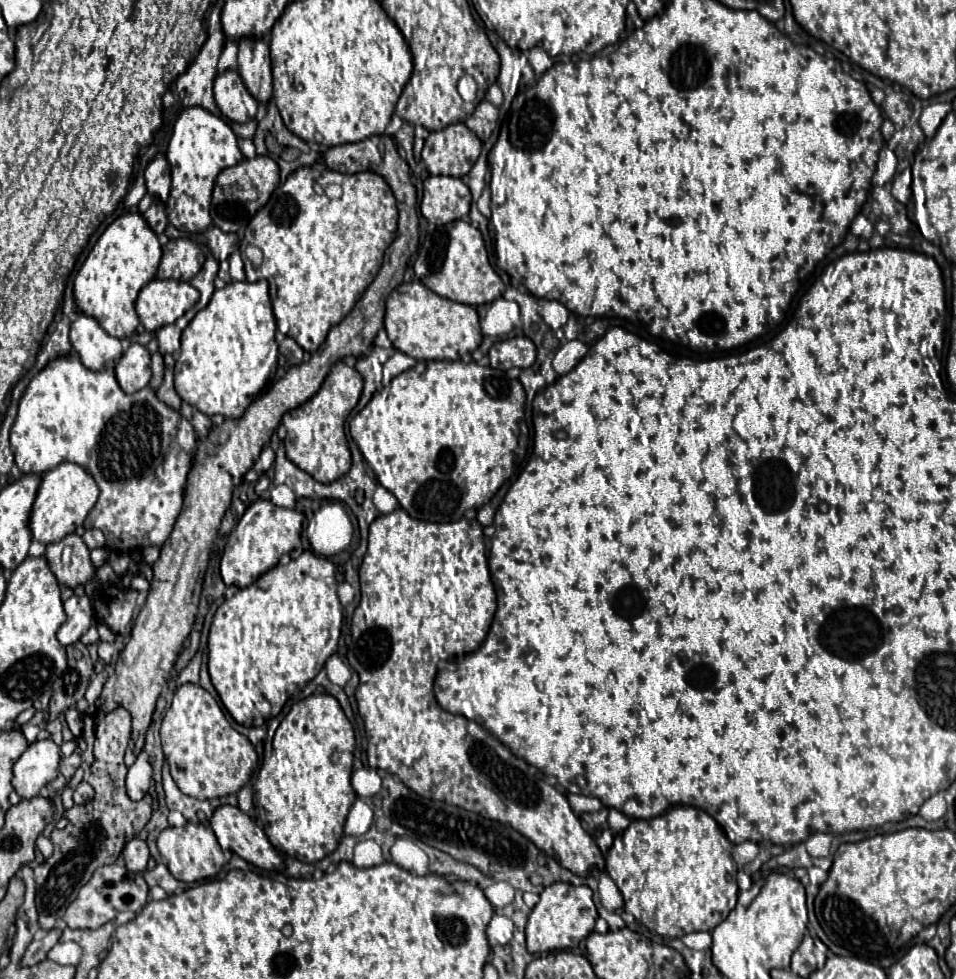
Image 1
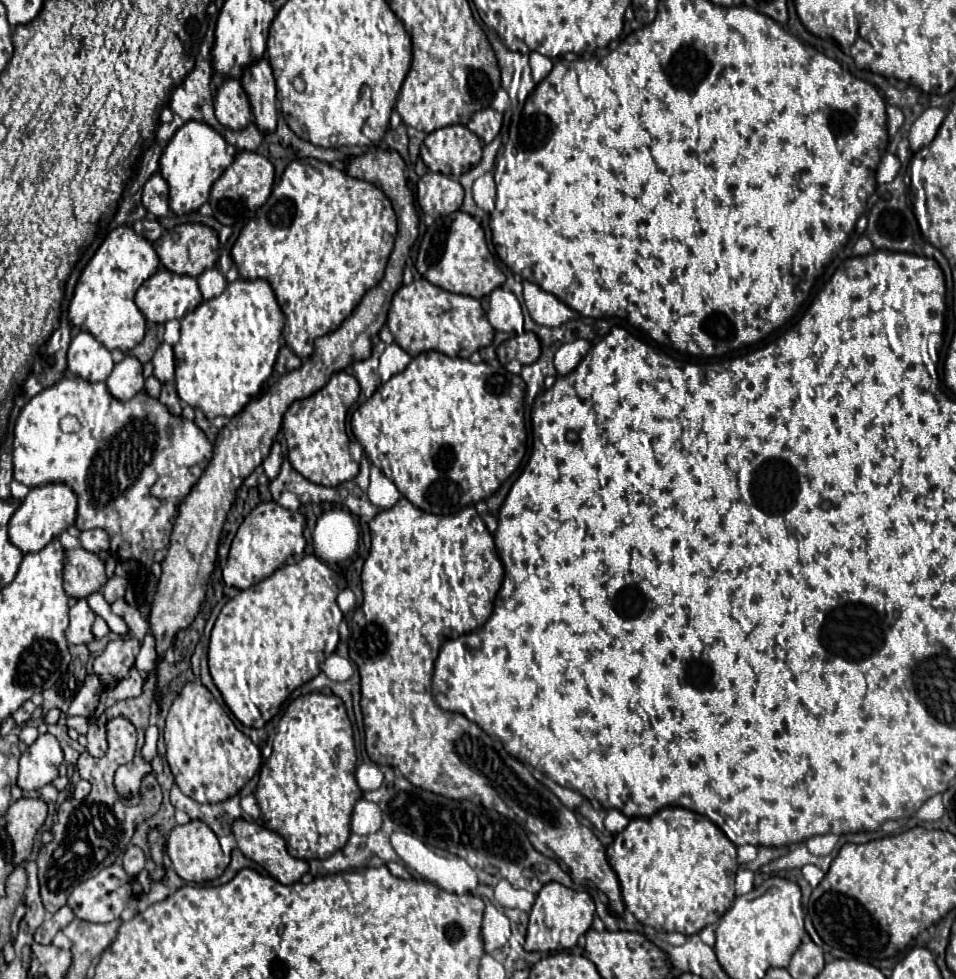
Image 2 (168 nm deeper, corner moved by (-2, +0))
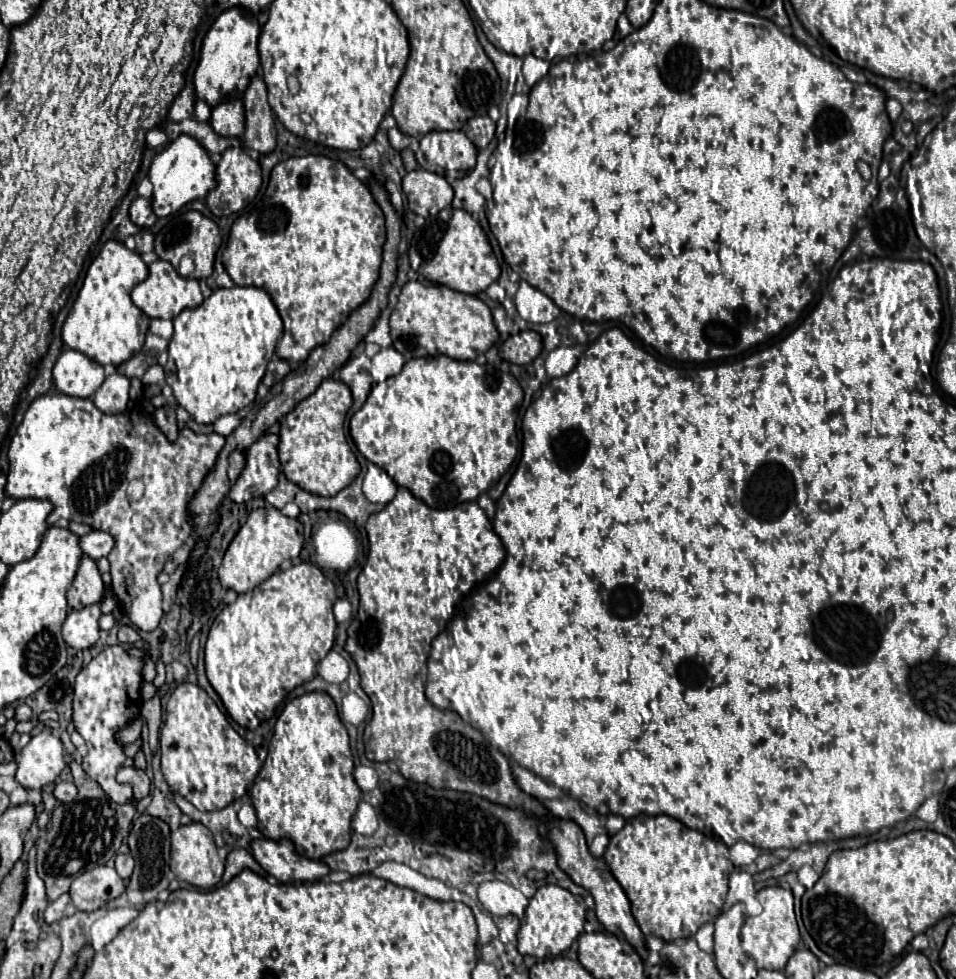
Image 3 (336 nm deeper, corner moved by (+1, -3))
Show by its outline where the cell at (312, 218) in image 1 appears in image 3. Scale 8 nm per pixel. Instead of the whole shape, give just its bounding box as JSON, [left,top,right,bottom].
[222,156,384,362]

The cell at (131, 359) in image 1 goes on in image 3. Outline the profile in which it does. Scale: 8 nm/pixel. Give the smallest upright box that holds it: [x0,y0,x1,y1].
[94,372,130,414]

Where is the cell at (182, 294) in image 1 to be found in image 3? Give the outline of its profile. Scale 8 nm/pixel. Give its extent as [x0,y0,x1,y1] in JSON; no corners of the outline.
[132,260,204,320]

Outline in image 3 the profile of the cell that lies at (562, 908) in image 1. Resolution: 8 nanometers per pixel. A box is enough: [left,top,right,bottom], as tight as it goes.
[518,884,586,958]

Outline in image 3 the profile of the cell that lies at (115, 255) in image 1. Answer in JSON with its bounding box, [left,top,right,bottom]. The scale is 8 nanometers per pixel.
[62,240,150,364]

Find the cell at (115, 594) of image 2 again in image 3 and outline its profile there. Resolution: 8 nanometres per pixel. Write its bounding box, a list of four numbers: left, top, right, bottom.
[62,604,102,650]

